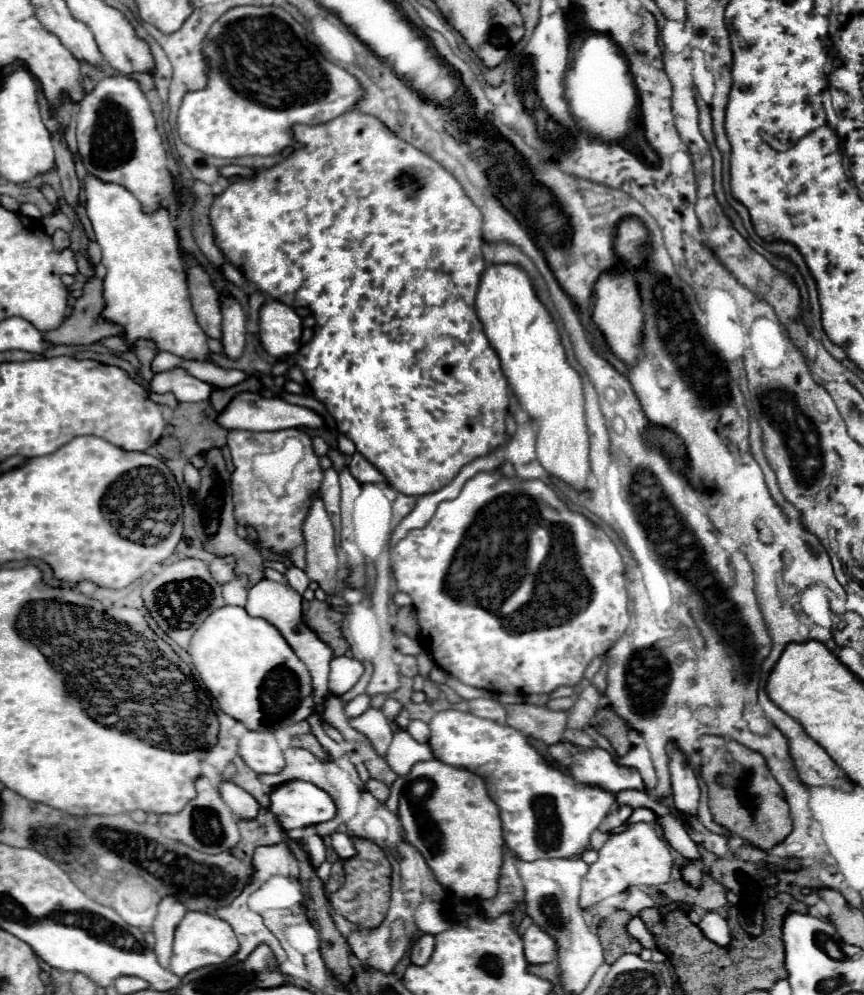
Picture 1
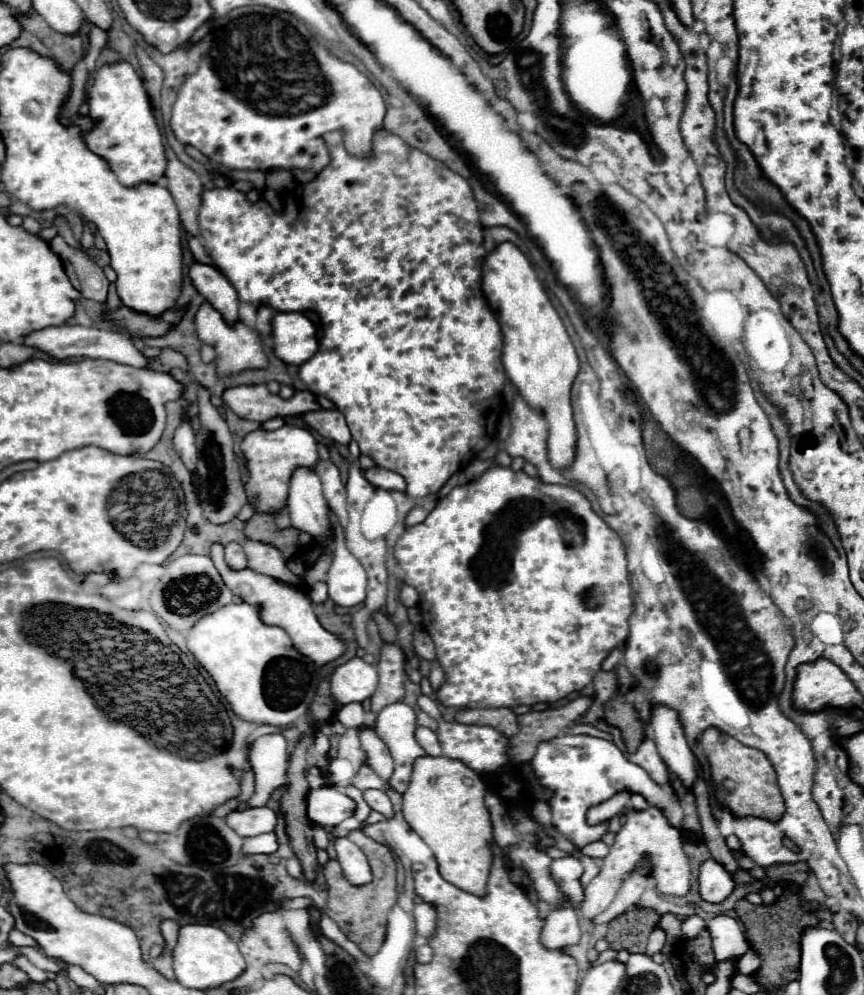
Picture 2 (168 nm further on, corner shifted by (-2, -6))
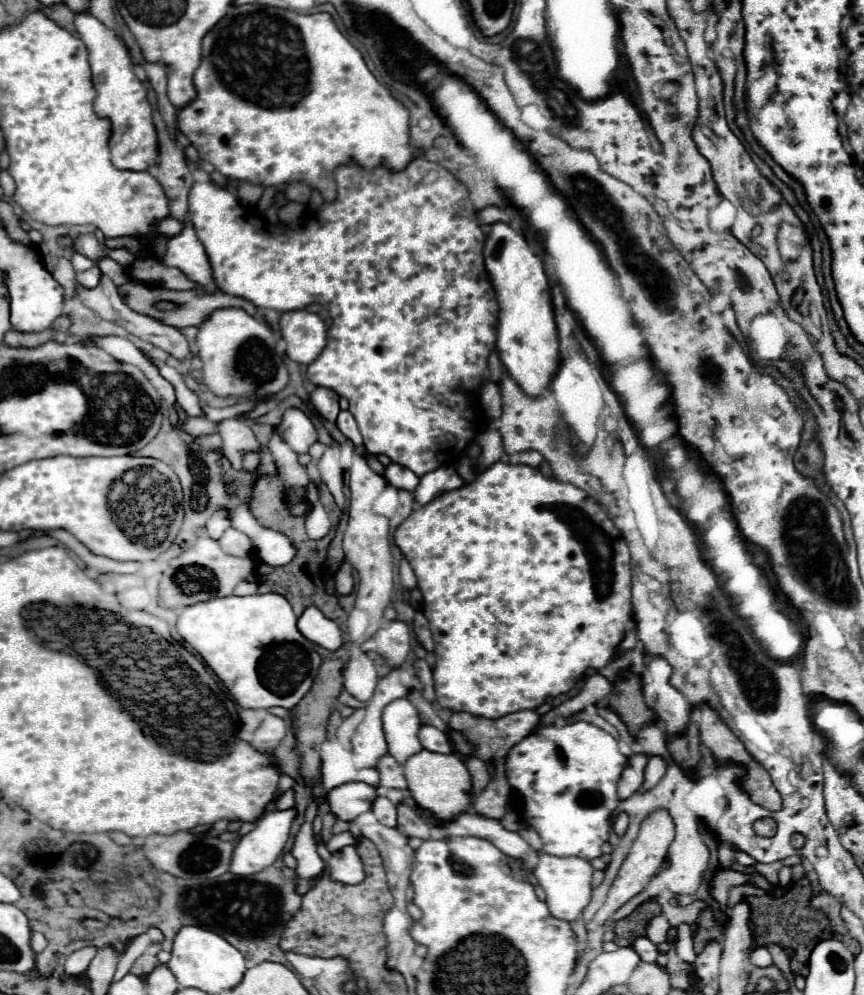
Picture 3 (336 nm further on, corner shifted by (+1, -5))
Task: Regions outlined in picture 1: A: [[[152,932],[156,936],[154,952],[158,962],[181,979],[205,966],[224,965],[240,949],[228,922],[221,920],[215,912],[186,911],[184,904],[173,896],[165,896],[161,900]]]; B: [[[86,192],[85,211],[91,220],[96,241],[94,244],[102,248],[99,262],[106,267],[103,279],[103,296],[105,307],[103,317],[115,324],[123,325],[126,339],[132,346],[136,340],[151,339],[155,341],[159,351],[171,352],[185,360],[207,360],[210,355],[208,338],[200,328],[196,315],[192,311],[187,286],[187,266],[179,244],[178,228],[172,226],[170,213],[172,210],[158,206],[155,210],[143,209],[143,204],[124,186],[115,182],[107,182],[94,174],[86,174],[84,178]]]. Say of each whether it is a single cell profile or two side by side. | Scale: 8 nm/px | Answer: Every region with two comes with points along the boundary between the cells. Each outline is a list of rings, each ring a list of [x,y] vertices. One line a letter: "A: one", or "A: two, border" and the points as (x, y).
A: two, border (186, 911), (174, 930), (172, 953), (168, 963), (169, 968)
B: one

